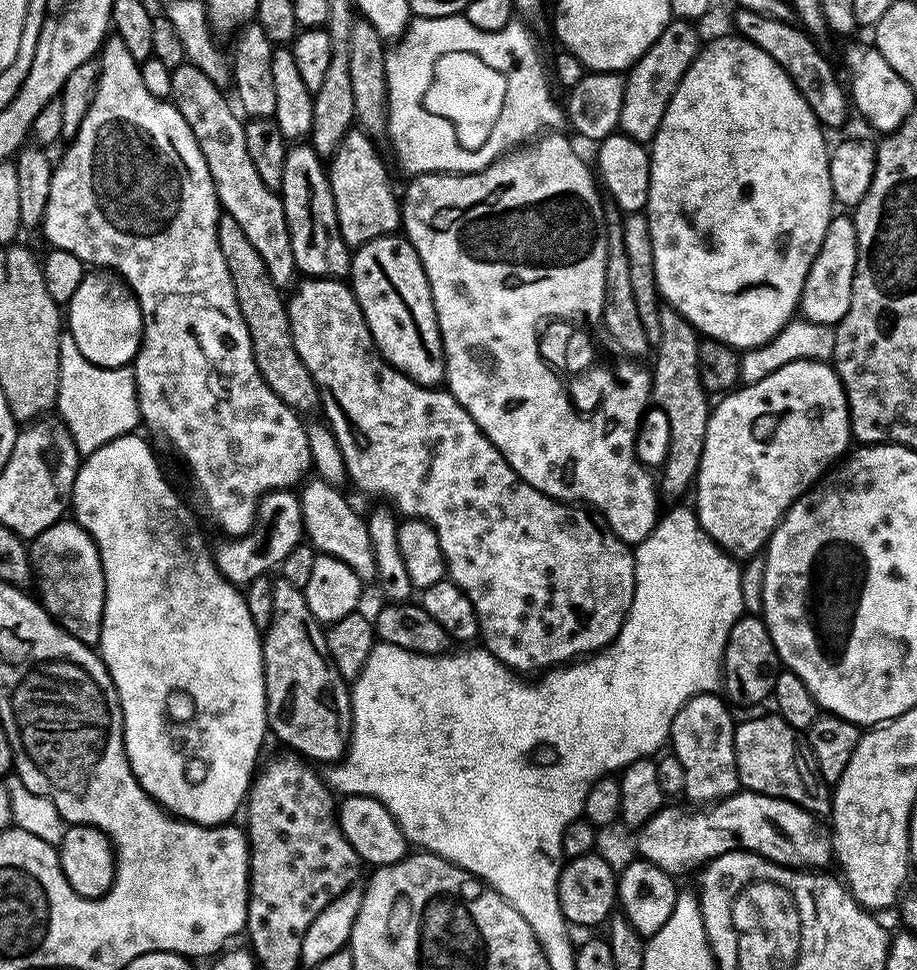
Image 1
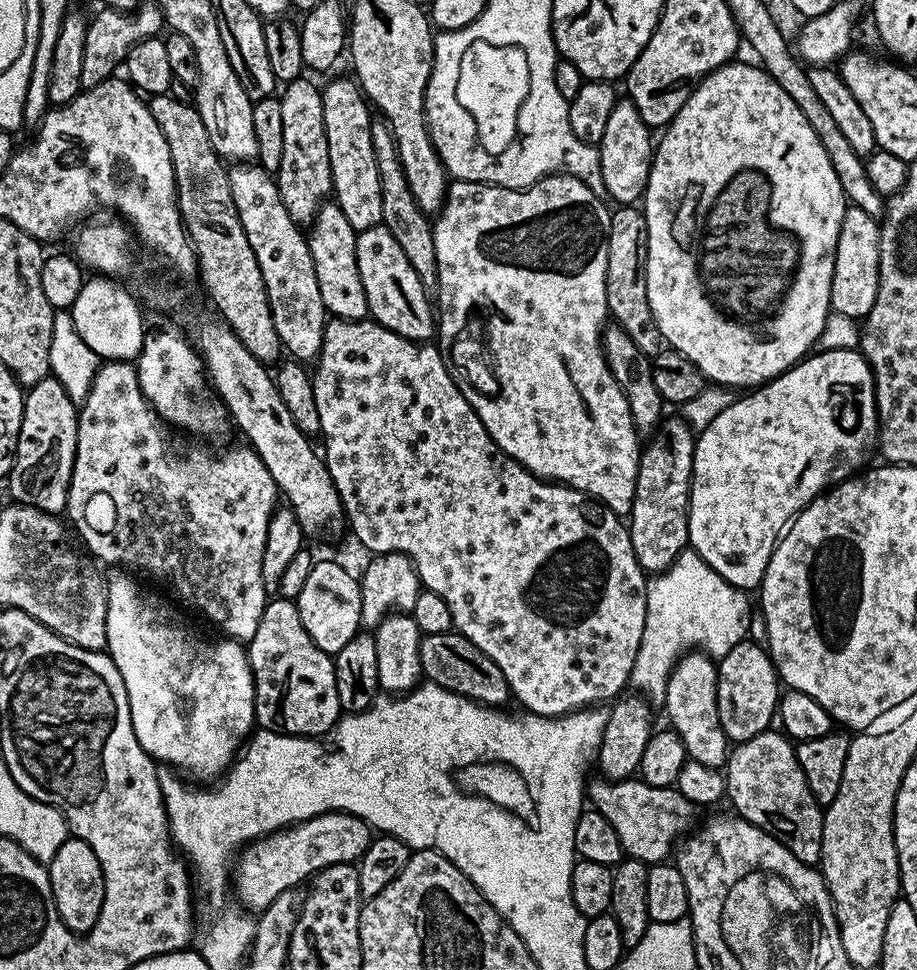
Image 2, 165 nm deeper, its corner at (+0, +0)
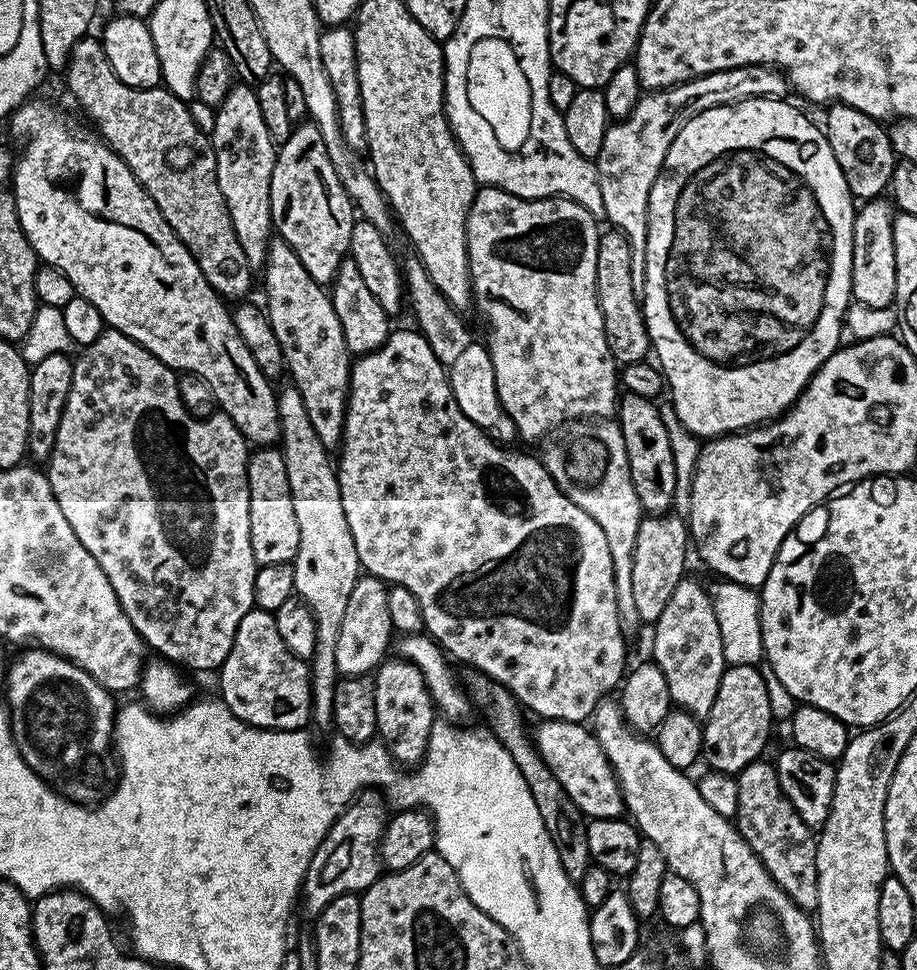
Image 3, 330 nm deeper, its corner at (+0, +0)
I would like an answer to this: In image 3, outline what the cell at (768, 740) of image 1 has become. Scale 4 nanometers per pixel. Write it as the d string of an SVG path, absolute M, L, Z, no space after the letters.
M767 759L755 760L736 776L738 782L738 810L734 823L742 838L754 850L764 869L774 878L774 882L805 912L815 913L818 906L818 866L816 865L817 837L813 829L798 818L794 806L782 794L778 774Z

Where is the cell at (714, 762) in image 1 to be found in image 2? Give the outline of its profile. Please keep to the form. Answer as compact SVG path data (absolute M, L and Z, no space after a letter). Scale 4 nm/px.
M685 652L672 667L662 707L668 715L667 723L676 731L678 738L682 738L682 746L686 746L688 758L694 762L702 762L702 766L723 769L728 763L730 741L718 718L717 671L717 661L705 652Z

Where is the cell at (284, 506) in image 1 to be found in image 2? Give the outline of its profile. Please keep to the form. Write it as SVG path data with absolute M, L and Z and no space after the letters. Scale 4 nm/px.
M110 360L101 363L96 369L96 377L78 408L76 417L78 422L78 438L76 439L76 457L74 458L74 470L70 478L70 490L68 491L67 519L72 519L71 527L80 531L84 544L89 548L97 561L105 560L108 564L121 564L121 569L129 573L145 572L152 580L161 580L169 584L194 611L200 616L205 616L216 628L221 628L225 637L241 642L247 642L254 638L254 630L258 630L258 622L264 613L266 593L262 582L262 550L266 550L266 530L270 524L272 513L278 506L278 489L274 478L270 478L270 470L258 458L258 454L251 447L232 448L228 453L210 452L206 448L188 448L185 452L176 452L168 460L168 440L164 437L165 425L160 415L149 406L148 400L142 394L135 363L122 360Z

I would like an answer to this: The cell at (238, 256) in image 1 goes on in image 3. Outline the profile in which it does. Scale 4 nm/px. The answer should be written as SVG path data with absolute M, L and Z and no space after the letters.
M89 34L80 39L68 59L66 77L72 96L88 111L90 119L96 123L95 131L106 141L112 151L117 152L126 162L126 166L136 176L136 180L154 198L162 218L174 230L178 239L188 247L190 254L198 262L206 282L225 301L240 302L252 288L254 269L248 265L246 250L242 250L242 242L238 242L238 234L234 234L234 222L230 218L230 210L226 206L226 198L222 198L222 190L218 186L216 173L216 151L207 135L200 133L196 120L192 117L189 105L180 100L174 93L163 86L155 88L131 88L114 74L110 62L104 53L104 45L95 35Z

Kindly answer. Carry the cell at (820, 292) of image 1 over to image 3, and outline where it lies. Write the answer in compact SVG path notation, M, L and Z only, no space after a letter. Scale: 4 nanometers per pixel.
M865 200L857 207L852 239L852 300L879 308L893 307L896 298L896 263L892 233L894 208L885 200Z

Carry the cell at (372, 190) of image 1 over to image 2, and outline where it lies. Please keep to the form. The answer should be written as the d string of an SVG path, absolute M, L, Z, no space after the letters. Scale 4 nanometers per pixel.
M355 79L332 80L322 88L322 118L326 126L326 146L330 150L330 174L332 175L332 190L334 203L346 214L346 222L354 226L359 234L371 228L381 227L382 218L382 182L378 182L378 162L374 162L374 142L370 142L370 130L374 119L370 105L360 90Z

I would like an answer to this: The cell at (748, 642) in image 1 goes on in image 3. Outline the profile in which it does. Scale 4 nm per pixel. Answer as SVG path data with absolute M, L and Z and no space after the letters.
M734 664L725 667L722 674L722 682L718 682L718 698L714 698L714 706L710 710L708 719L703 721L704 725L704 751L702 753L703 763L708 763L707 767L714 772L725 772L727 776L736 776L746 766L750 766L755 760L761 759L765 755L764 747L768 744L768 735L772 732L772 700L768 697L768 684L764 681L764 676L759 672L756 664Z

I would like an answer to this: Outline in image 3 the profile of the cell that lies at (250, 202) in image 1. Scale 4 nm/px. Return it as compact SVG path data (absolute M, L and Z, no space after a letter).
M279 238L269 243L262 275L263 303L274 338L278 338L278 346L282 346L287 375L292 375L291 387L302 394L306 414L310 414L310 422L318 438L322 438L329 450L335 449L344 439L348 379L354 360L346 346L346 338L342 338L342 322L338 322L338 314L334 314L332 297L321 284L310 278L310 270L298 262L298 254L294 254L294 250Z

